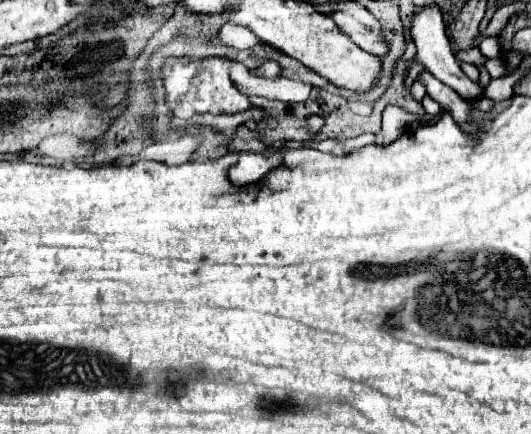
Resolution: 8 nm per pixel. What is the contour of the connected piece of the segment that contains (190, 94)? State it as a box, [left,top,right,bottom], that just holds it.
[161,57,251,115]

